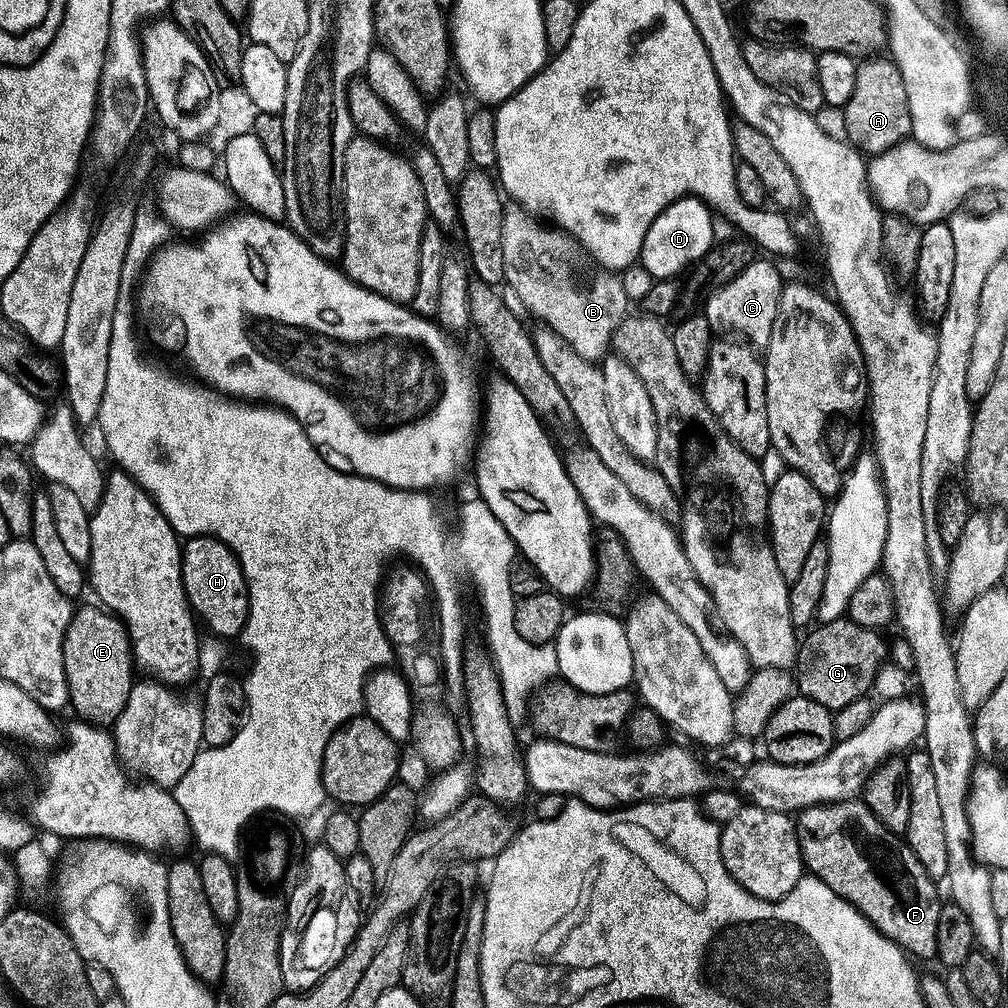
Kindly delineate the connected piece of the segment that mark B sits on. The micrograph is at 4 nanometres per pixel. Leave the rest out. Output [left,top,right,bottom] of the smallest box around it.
[502,214,630,362]

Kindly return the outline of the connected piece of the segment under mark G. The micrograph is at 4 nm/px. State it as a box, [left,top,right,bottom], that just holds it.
[794,618,883,714]

